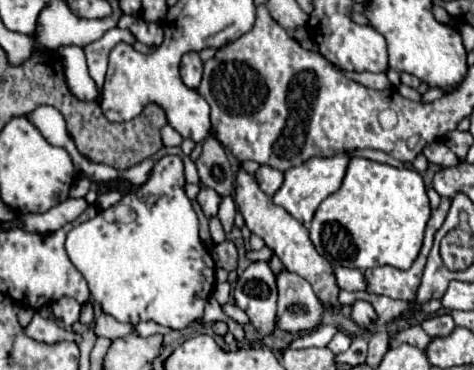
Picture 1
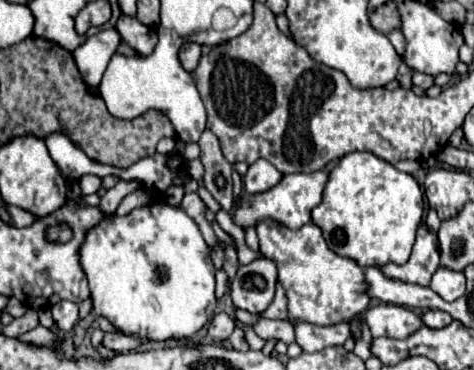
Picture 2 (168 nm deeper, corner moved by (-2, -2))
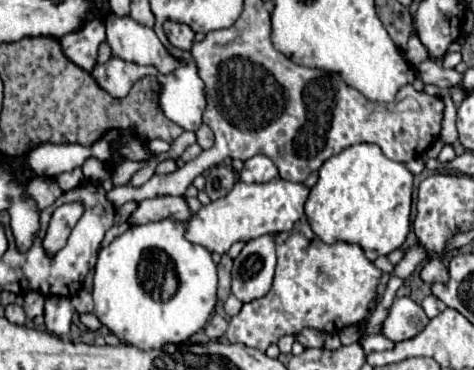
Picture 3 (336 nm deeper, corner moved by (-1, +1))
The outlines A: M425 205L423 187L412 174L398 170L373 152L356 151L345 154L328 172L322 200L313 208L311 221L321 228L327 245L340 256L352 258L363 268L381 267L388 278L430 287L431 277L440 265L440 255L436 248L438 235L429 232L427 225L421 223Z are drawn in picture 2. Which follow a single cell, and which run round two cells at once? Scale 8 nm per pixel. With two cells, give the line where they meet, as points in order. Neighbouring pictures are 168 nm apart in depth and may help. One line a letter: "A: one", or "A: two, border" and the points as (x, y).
A: two, border (421, 223), (416, 230), (415, 239), (406, 261), (404, 263), (387, 262), (379, 266)

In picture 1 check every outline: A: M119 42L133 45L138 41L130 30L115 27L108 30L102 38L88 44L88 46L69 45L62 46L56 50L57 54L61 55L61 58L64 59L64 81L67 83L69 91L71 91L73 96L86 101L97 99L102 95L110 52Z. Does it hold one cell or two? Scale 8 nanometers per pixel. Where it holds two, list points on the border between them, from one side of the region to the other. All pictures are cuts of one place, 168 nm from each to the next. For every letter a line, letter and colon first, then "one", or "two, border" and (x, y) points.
A: two, border (83, 47), (88, 73), (94, 81), (99, 96)

